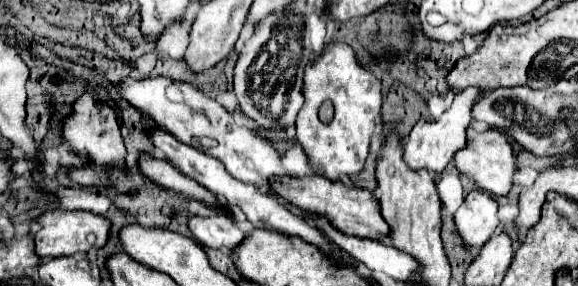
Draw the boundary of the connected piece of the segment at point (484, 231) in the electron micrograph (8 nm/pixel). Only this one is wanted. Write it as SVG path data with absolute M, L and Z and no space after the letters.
M479 189L471 191L455 213L455 229L463 241L463 247L467 251L483 247L497 227L497 201Z

